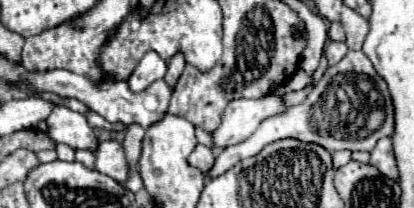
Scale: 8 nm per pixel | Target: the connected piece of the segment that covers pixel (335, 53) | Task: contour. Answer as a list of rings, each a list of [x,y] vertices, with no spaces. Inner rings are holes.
[[[327,42],[325,44],[325,54],[327,54],[327,60],[329,64],[339,64],[343,60],[343,56],[347,54],[347,44],[345,42]]]

